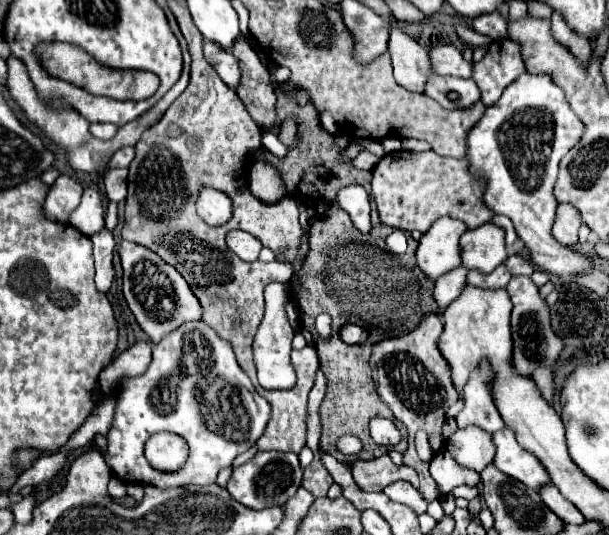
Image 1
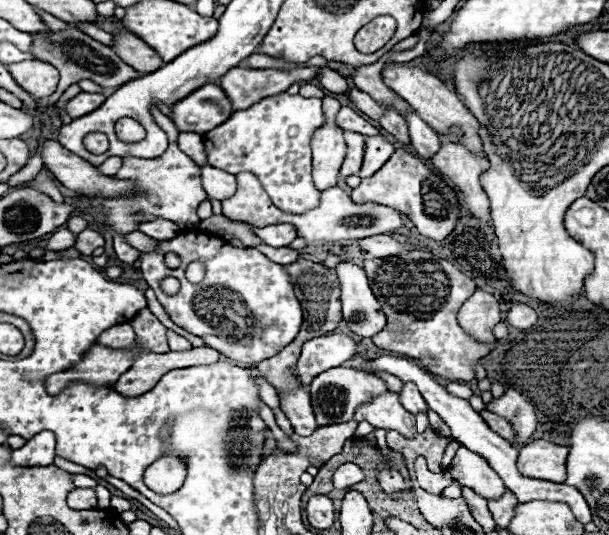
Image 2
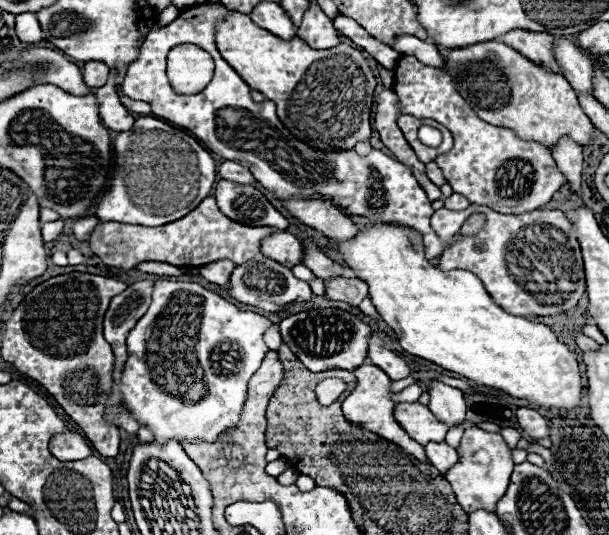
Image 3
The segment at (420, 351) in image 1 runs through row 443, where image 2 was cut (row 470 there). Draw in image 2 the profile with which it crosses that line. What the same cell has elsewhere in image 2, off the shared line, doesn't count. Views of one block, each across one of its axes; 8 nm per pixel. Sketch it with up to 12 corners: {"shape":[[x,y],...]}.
{"shape":[[432,428],[414,440],[388,432],[386,444],[406,458],[424,456],[428,468],[448,468],[460,444]]}

